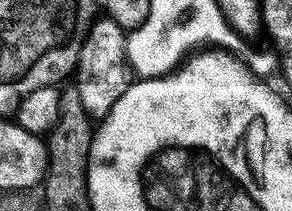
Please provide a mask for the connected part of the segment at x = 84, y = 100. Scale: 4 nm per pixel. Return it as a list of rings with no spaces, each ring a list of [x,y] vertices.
[[[97,18],[82,41],[82,49],[78,53],[74,72],[75,79],[74,90],[78,93],[78,101],[93,120],[103,119],[106,113],[110,113],[110,109],[114,109],[118,97],[126,93],[130,82],[128,40],[125,28],[118,26],[113,19]]]

